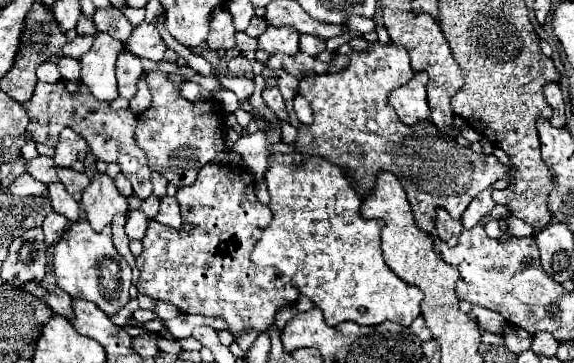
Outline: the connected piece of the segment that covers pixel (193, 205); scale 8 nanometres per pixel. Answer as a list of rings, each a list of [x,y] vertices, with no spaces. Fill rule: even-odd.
[[[209,162],[199,170],[195,184],[181,186],[177,190],[177,200],[181,204],[183,216],[183,226],[179,230],[161,226],[155,220],[149,222],[149,230],[143,238],[145,250],[137,258],[137,268],[141,270],[137,290],[155,300],[171,302],[183,314],[223,318],[227,322],[227,330],[235,338],[251,330],[265,332],[273,324],[279,308],[295,304],[295,300],[299,298],[299,290],[277,270],[257,268],[251,262],[251,252],[261,238],[261,232],[273,218],[269,206],[261,204],[255,196],[253,176],[249,172],[239,172],[237,168]]]

